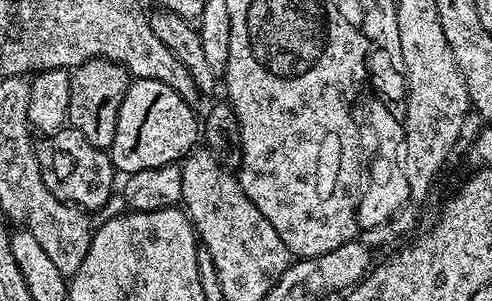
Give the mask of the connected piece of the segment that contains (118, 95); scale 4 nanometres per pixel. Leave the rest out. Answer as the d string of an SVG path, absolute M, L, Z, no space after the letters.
M93 57L70 73L72 96L68 99L69 128L80 131L88 143L97 149L109 150L112 139L116 139L116 123L120 115L120 103L131 83L130 72L118 61L109 61L103 57Z

